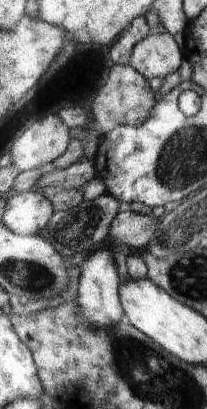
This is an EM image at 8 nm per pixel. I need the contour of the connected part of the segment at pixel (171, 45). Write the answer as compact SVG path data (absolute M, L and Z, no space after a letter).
M163 29L152 31L139 40L131 50L130 65L146 77L166 78L182 64L180 50L172 35Z

